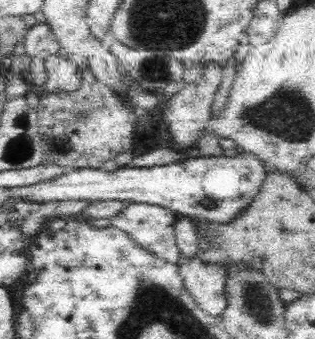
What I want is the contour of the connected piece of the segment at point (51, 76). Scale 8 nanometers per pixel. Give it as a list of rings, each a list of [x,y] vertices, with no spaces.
[[[60,52],[45,59],[48,74],[44,85],[46,93],[61,93],[61,91],[69,93],[79,89],[79,85],[81,85],[81,77],[84,71],[80,71],[76,65],[67,59],[62,59],[61,54]]]

